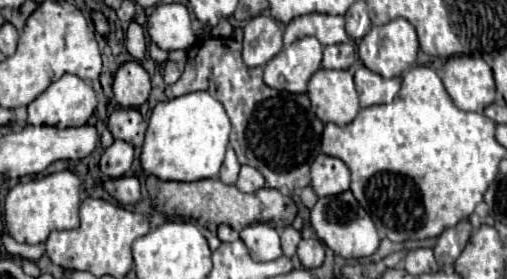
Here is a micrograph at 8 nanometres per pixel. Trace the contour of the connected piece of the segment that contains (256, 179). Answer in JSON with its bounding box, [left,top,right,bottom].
[236,166,266,192]

